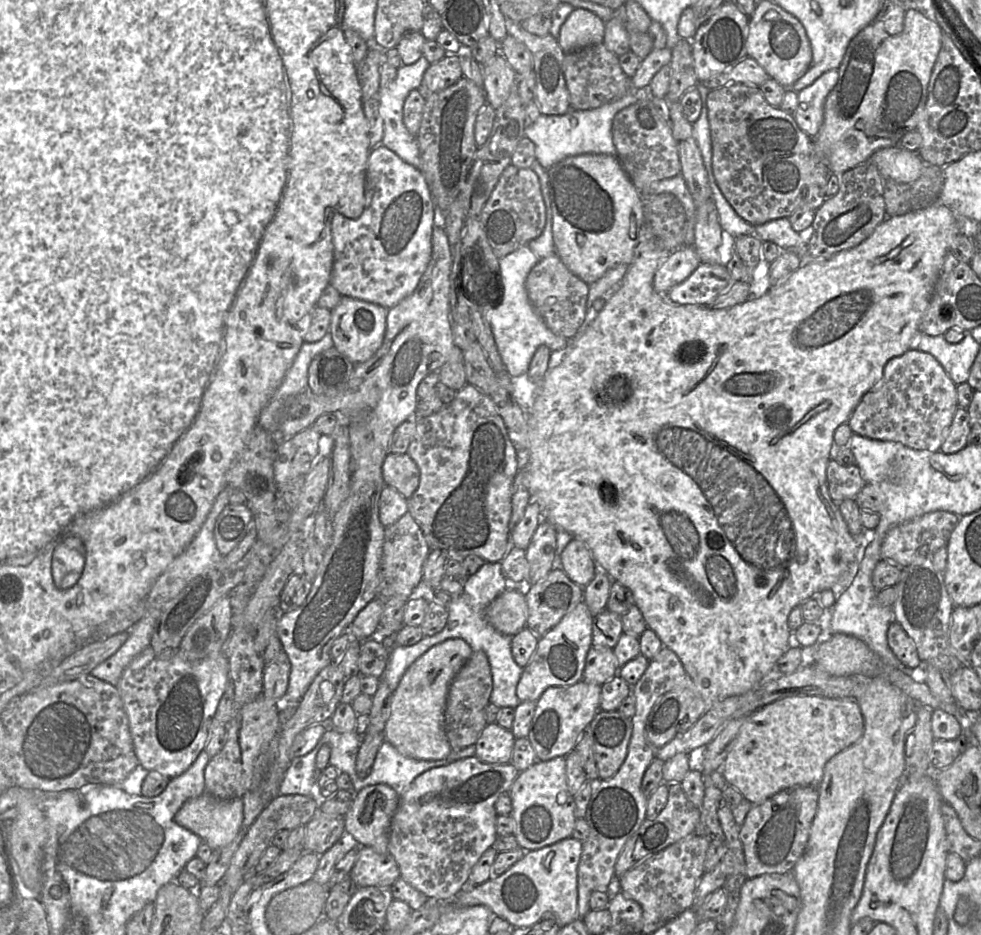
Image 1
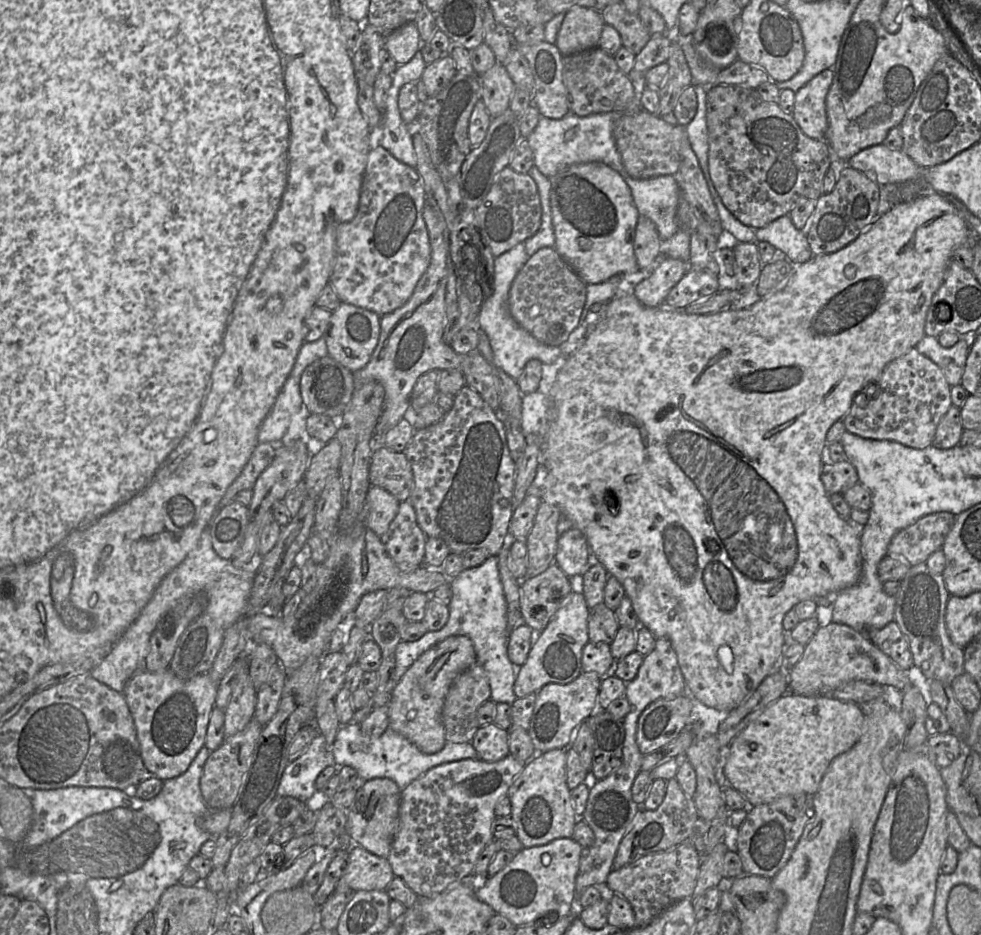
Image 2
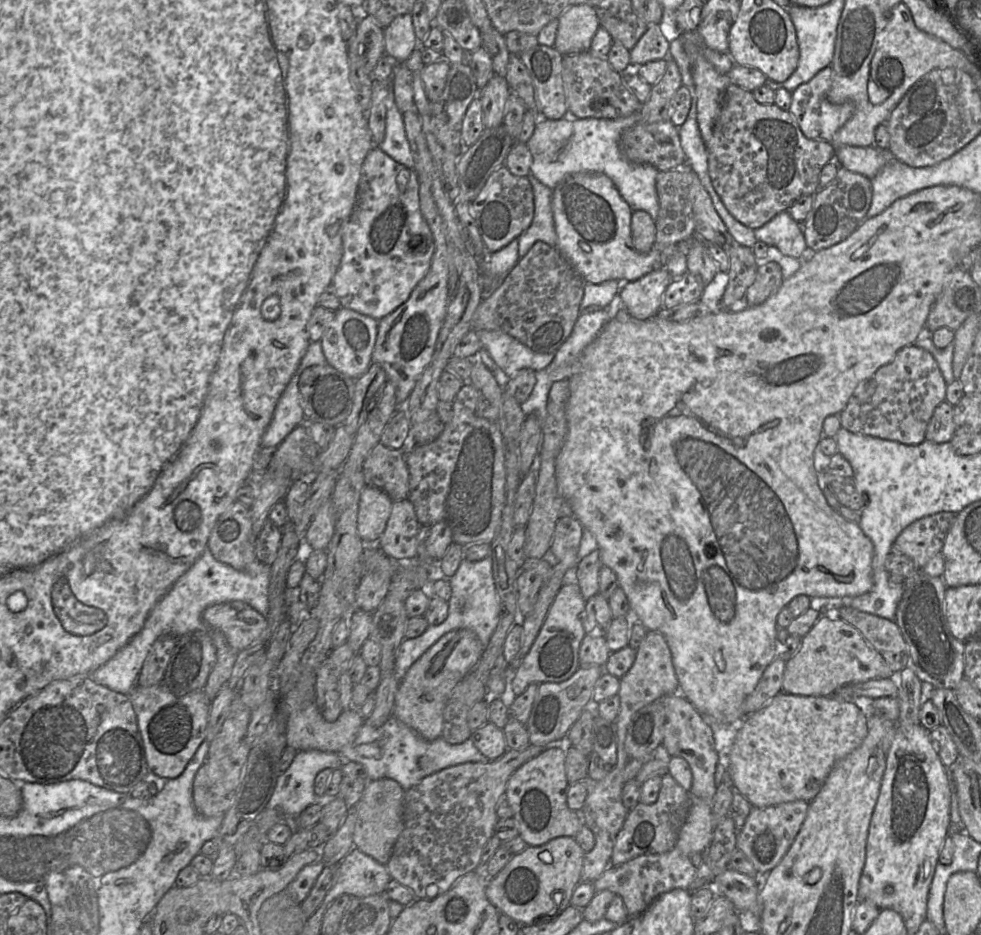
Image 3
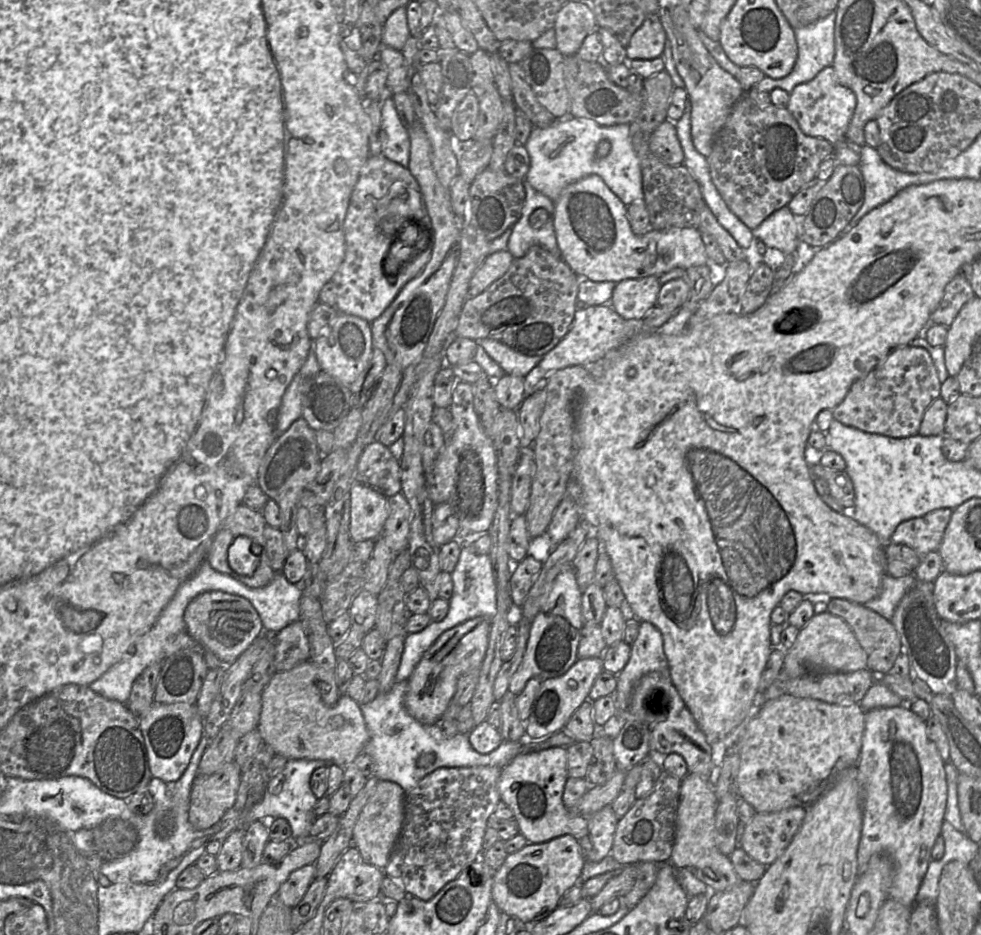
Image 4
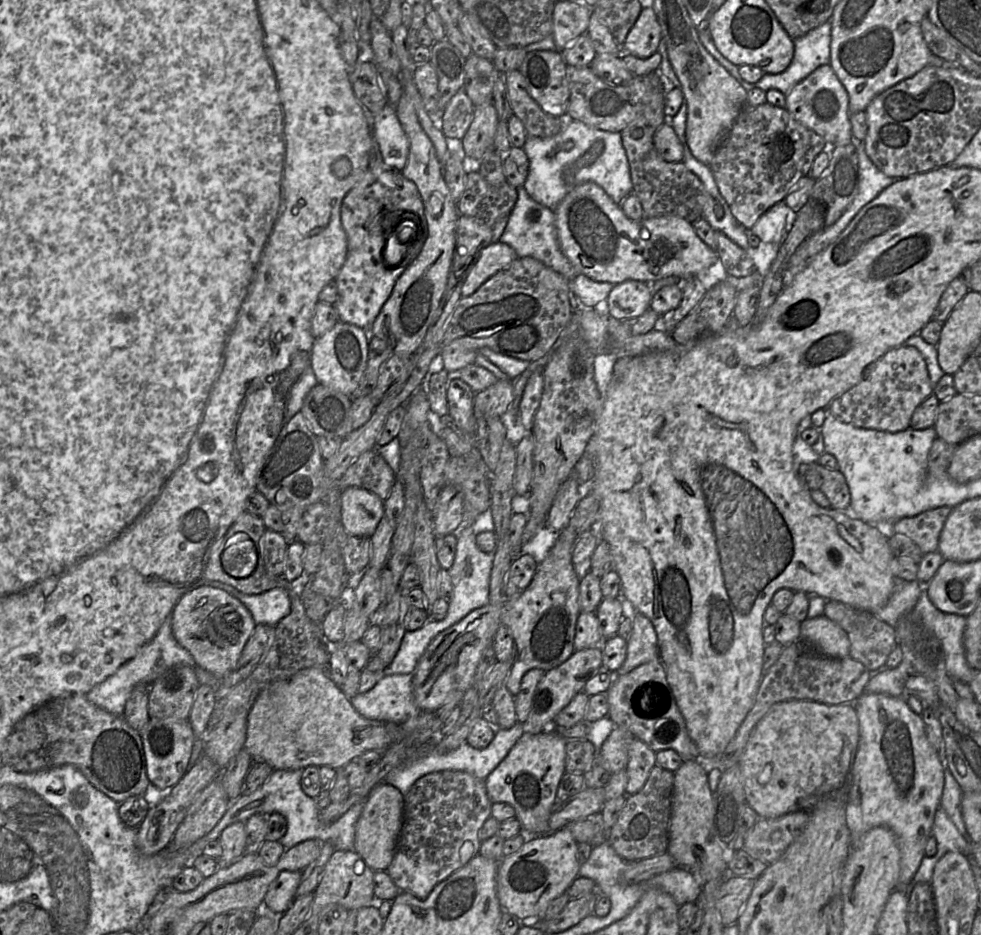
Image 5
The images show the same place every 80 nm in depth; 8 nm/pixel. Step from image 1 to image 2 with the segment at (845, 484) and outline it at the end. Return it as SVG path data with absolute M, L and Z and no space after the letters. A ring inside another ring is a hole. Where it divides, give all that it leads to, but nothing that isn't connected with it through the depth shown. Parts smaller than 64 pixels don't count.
M845 460L824 462L821 469L821 480L828 495L843 494L859 482L859 477L853 464Z

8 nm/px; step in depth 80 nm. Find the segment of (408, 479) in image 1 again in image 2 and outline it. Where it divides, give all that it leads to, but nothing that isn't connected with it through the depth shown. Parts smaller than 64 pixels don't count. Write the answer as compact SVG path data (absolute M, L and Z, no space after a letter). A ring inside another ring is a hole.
M385 446L372 452L369 481L388 491L399 502L409 501L414 489L412 467L404 452L395 452Z

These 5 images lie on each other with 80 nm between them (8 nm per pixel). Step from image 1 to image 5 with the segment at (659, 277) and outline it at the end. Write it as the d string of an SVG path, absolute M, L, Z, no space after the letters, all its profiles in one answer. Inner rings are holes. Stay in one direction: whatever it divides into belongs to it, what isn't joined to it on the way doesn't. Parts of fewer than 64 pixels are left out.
M626 280L614 285L606 299L609 314L618 320L640 317L650 307L652 283Z

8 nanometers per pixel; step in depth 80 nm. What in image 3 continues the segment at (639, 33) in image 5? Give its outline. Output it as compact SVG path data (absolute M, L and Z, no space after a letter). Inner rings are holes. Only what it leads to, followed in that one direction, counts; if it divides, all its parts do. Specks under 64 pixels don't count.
M650 24L643 36L630 51L631 63L642 65L651 61L666 59L669 42L660 24Z

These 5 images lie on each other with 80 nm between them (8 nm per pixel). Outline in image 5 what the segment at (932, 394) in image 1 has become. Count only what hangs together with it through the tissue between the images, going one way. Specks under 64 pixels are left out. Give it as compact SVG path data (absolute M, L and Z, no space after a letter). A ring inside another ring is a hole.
M901 345L869 364L861 380L835 398L828 411L838 420L856 427L895 433L910 428L914 410L933 390L923 355L913 346Z

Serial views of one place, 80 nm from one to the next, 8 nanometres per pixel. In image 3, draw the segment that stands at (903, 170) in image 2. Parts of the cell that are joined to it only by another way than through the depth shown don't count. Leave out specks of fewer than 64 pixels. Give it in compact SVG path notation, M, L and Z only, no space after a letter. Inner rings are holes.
M842 146L836 149L835 161L849 171L862 174L870 180L893 159L888 149L876 146Z

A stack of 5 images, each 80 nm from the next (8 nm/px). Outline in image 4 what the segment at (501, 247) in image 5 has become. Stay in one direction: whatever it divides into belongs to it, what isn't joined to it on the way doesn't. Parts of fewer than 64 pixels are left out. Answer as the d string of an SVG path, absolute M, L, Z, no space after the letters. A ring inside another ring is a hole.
M509 250L489 254L471 278L468 297L476 297L494 281L501 278L508 271L513 260L514 257Z

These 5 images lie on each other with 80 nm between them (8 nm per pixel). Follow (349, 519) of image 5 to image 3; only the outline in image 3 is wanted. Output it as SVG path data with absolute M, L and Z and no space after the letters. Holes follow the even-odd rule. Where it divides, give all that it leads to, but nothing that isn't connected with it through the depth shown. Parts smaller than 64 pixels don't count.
M366 485L360 495L358 534L366 544L378 542L391 515L393 500L382 490Z

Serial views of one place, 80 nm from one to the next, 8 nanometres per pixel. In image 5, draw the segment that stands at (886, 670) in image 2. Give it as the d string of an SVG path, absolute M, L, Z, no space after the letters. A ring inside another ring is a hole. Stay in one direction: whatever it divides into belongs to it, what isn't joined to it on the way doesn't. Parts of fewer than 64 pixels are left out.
M824 615L801 622L798 641L827 657L850 657L850 640L847 633Z

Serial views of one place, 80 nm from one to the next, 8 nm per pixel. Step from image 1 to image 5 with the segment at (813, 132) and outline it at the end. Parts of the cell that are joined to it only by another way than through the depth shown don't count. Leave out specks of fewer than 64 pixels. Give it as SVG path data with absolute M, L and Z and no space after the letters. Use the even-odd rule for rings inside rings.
M829 64L818 67L792 87L786 95L785 109L796 121L820 135L828 146L844 146L855 141L849 120L848 93Z

